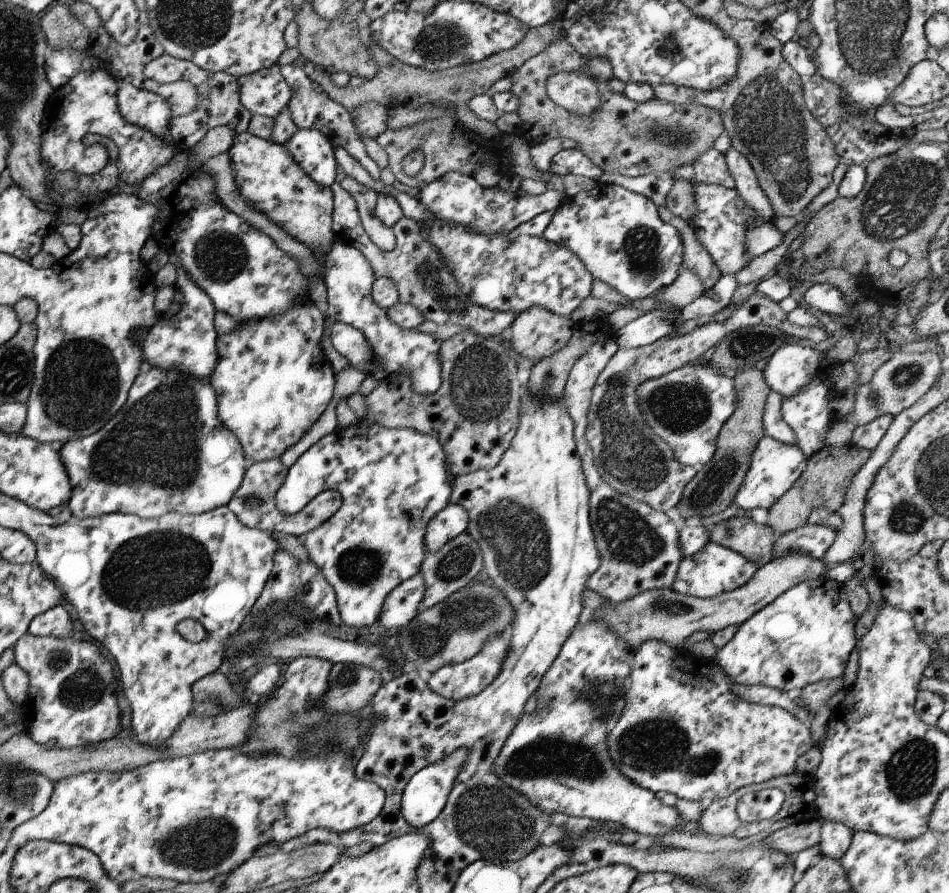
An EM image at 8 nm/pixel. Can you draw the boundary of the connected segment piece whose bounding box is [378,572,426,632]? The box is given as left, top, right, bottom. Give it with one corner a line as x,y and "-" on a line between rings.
421,572
390,590
378,620
378,624
384,628
382,630
388,632
391,629
401,630
408,626
418,616
424,592
426,588

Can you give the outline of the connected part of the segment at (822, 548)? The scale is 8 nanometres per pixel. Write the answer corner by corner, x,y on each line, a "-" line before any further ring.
807,523
805,526
778,536
773,558
779,558
788,552
802,552
822,561
836,536
837,531
828,526

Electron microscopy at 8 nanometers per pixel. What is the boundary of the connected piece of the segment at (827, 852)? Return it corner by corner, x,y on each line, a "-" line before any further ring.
824,819
820,834
821,854
840,861
852,843
853,833
842,822

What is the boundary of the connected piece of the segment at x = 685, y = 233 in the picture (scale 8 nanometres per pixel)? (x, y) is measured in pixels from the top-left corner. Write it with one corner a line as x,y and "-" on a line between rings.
666,206
658,207
658,214
663,222
674,226
680,232
682,245
686,247
684,249
684,260
681,270
692,270
692,272
696,272
698,278
704,284
704,291
713,290
712,288
714,288
714,285
722,275
718,268
715,267
708,252
706,252
706,248
698,242
694,228
689,222
672,214

